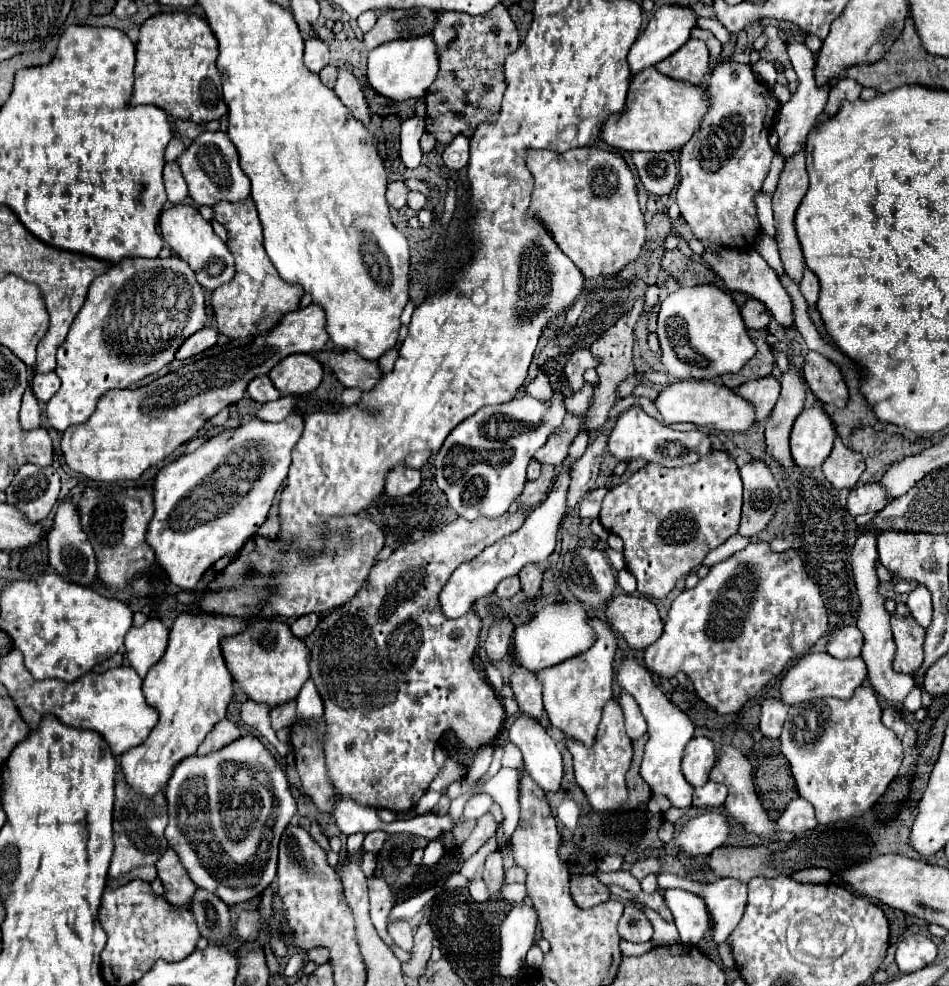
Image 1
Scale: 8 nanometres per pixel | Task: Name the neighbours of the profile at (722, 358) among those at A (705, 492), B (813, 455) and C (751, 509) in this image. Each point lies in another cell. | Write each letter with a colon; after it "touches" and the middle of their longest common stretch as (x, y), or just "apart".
A: apart
B: apart
C: apart

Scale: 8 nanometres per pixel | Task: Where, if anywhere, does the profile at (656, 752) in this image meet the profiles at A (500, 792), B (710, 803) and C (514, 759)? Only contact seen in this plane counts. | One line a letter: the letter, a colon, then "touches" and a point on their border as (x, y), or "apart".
A: apart
B: touches (692, 796)
C: apart

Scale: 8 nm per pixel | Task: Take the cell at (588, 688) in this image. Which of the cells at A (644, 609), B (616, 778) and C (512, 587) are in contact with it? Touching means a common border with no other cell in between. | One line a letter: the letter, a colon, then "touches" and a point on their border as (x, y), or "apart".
A: touches (611, 627)
B: touches (596, 729)
C: apart

